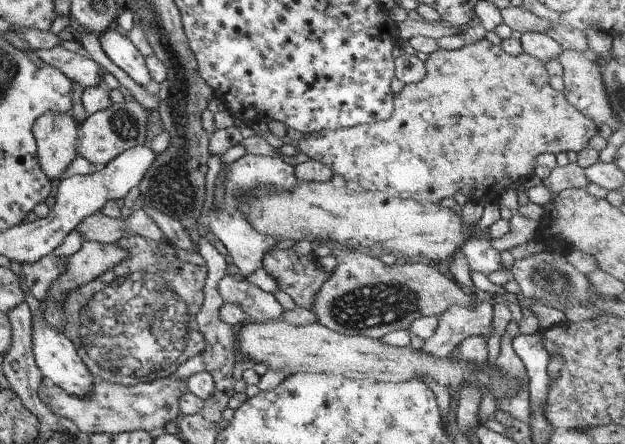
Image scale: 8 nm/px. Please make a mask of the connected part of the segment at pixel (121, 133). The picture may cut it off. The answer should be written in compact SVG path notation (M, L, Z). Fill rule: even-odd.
M132 100L132 102L112 103L109 108L94 112L78 126L79 156L92 164L106 165L127 149L147 144L147 114L148 111L135 100Z

